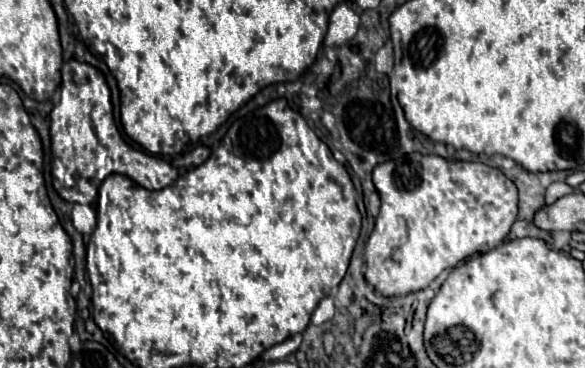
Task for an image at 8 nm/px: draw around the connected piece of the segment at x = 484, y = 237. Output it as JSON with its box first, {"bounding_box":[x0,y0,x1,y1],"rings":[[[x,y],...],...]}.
{"bounding_box":[364,153,518,297],"rings":[[[412,153],[412,155],[406,155],[398,161],[388,161],[388,163],[382,163],[374,169],[374,185],[380,193],[380,199],[382,199],[382,207],[380,207],[380,213],[378,213],[378,219],[376,219],[376,225],[374,225],[374,231],[366,243],[366,267],[368,271],[364,273],[366,275],[366,281],[384,297],[394,297],[394,295],[408,295],[408,293],[414,293],[414,291],[420,291],[424,287],[428,287],[444,269],[448,267],[456,267],[462,259],[474,255],[474,253],[486,253],[494,247],[498,247],[504,237],[508,235],[512,223],[516,221],[516,213],[518,213],[518,191],[516,191],[516,185],[504,177],[504,173],[500,169],[494,169],[494,167],[488,167],[484,163],[464,163],[464,161],[448,161],[448,159],[442,159],[438,155],[420,155],[420,153]]]}

